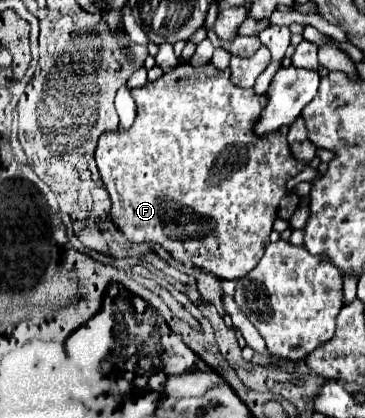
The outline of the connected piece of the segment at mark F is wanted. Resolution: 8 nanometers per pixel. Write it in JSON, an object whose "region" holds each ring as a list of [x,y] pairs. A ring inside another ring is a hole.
{"region":[[[182,63],[170,73],[164,73],[156,81],[148,81],[140,89],[132,89],[132,97],[136,101],[136,121],[130,129],[116,129],[116,131],[106,131],[100,135],[98,145],[94,149],[94,159],[100,171],[100,177],[104,181],[104,187],[110,193],[112,199],[112,219],[118,225],[118,229],[124,233],[124,237],[132,243],[142,243],[142,241],[152,241],[162,245],[176,261],[180,263],[192,263],[202,267],[204,271],[222,277],[222,279],[240,279],[248,271],[252,271],[258,261],[264,255],[264,249],[270,241],[272,233],[272,223],[276,221],[276,209],[282,197],[288,193],[286,183],[296,177],[302,169],[308,167],[308,161],[298,161],[288,147],[286,135],[282,133],[268,133],[266,137],[258,137],[254,133],[254,121],[258,121],[262,109],[266,107],[266,95],[258,95],[254,89],[242,89],[230,81],[230,69],[218,71],[212,63],[192,67],[190,63]]]}

